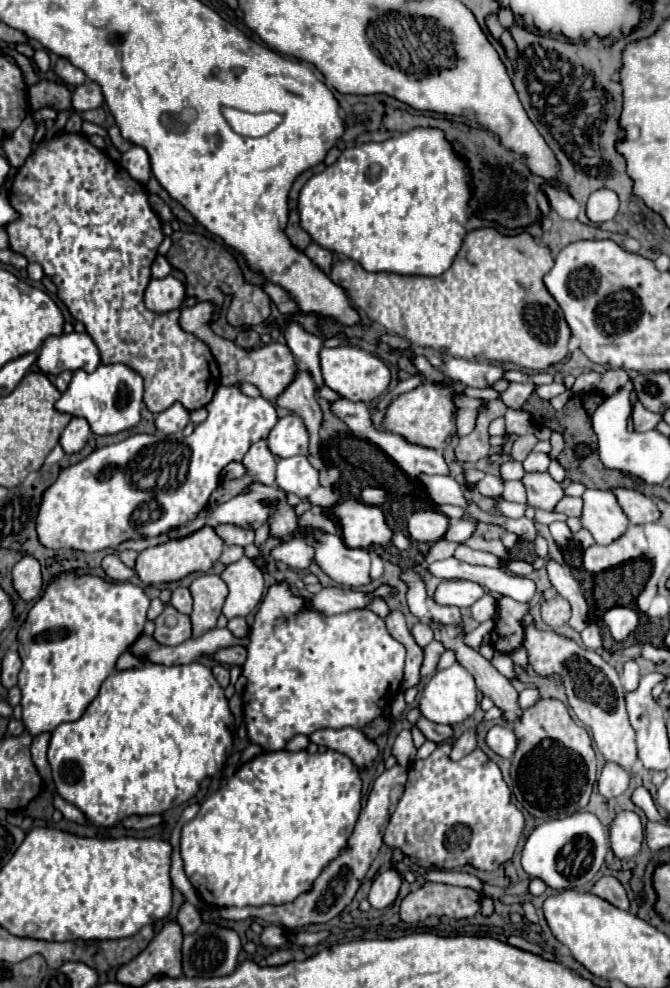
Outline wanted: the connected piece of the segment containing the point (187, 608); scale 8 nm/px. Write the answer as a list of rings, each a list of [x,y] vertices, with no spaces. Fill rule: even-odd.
[[[176,588],[176,590],[172,592],[170,604],[172,604],[178,612],[182,612],[182,614],[190,614],[190,612],[192,612],[192,604],[194,604],[190,590],[188,590],[188,588]]]

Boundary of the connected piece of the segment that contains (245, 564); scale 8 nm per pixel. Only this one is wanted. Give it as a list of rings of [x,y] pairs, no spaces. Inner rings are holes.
[[[242,558],[230,564],[220,578],[228,584],[228,598],[224,602],[222,614],[226,618],[248,616],[262,600],[264,594],[264,578],[262,570],[250,562],[250,558]]]

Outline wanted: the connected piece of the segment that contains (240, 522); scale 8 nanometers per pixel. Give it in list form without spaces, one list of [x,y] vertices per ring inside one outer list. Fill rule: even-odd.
[[[252,484],[252,486],[248,486],[248,492],[242,492],[236,498],[212,508],[208,514],[208,526],[212,526],[212,528],[216,528],[220,524],[258,528],[264,522],[270,524],[270,534],[280,536],[284,542],[288,542],[292,538],[292,532],[296,530],[298,516],[294,514],[294,508],[286,502],[286,492],[280,492],[280,488],[276,488],[276,486]]]

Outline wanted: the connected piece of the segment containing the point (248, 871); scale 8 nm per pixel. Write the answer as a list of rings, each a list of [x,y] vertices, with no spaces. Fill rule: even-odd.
[[[288,750],[264,752],[264,754],[256,756],[254,760],[242,764],[236,770],[236,774],[200,806],[200,812],[196,814],[196,818],[192,818],[188,824],[182,826],[180,856],[184,862],[184,872],[188,876],[188,880],[192,882],[192,886],[196,888],[196,892],[200,894],[200,898],[206,904],[216,906],[216,908],[224,908],[224,906],[244,908],[244,906],[266,906],[266,904],[280,906],[280,904],[294,902],[300,894],[310,892],[314,880],[320,876],[324,866],[328,862],[332,862],[336,856],[340,856],[342,850],[348,848],[348,838],[354,832],[354,824],[360,816],[360,808],[362,808],[362,778],[360,778],[358,766],[348,756],[334,752],[334,750],[316,752],[316,754],[308,754],[306,750],[300,750],[300,752],[288,752]]]

